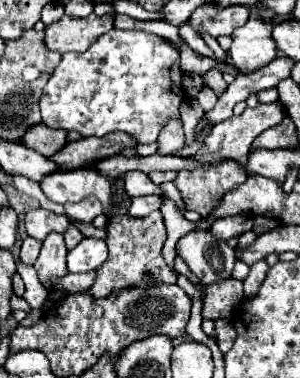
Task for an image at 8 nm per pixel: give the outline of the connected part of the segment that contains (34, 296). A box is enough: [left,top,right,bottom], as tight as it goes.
[18,263,48,309]

